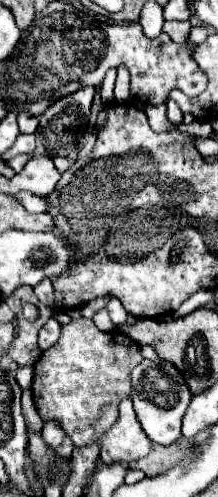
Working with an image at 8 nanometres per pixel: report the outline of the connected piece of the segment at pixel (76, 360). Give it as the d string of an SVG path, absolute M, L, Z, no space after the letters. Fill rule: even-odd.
M80 317L76 321L70 321L68 325L62 327L62 335L56 341L56 345L52 345L48 351L44 351L34 365L32 397L36 403L38 415L44 421L48 421L48 419L60 421L62 429L66 431L66 435L72 439L72 443L76 447L92 445L92 441L98 443L104 437L104 433L116 423L118 405L132 391L130 373L138 363L142 363L140 345L136 341L132 341L130 337L124 337L124 333L120 333L118 329L114 329L112 333L104 333L94 325L92 319Z

